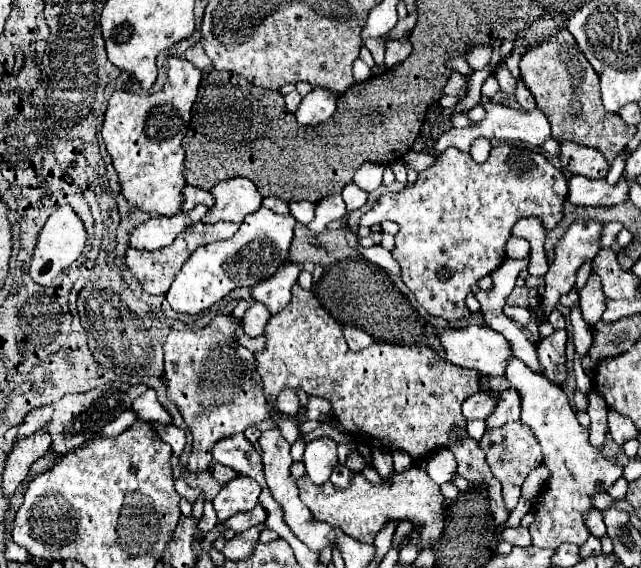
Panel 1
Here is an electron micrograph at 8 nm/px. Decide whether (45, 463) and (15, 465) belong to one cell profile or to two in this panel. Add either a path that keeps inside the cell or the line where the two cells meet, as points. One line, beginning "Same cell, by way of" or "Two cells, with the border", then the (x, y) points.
Two cells, with the border (27, 477), (29, 470), (31, 469), (31, 466), (36, 462), (36, 459), (43, 457), (45, 454), (47, 454), (47, 452), (49, 452), (51, 448)

